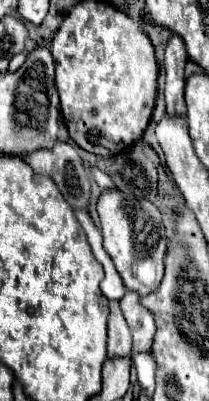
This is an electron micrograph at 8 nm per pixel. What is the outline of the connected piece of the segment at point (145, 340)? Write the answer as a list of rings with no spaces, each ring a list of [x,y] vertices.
[[[125,293],[125,297],[119,303],[133,337],[133,353],[153,353],[155,321],[151,313],[143,309],[141,297],[137,293]]]

